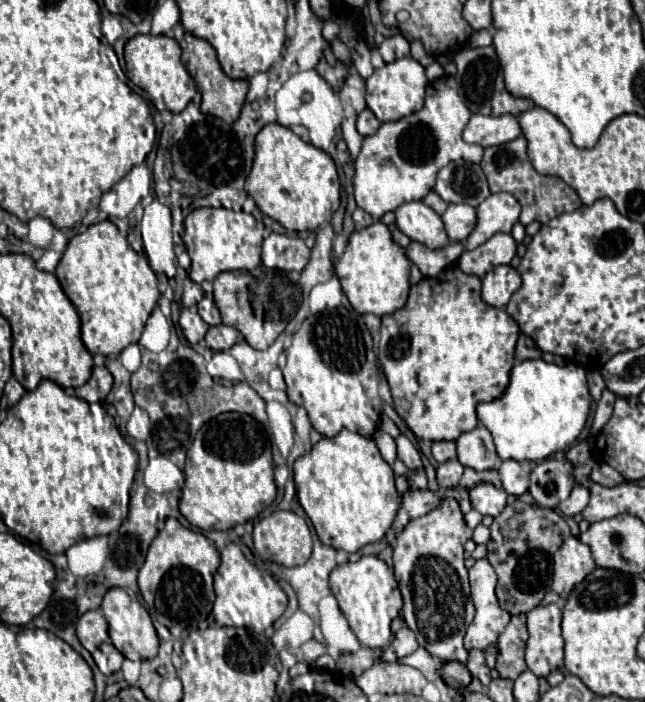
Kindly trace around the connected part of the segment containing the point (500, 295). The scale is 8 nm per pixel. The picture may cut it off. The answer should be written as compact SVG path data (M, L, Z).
M495 266L491 272L483 278L481 298L495 308L505 308L505 304L511 300L513 292L521 286L519 274L511 266Z

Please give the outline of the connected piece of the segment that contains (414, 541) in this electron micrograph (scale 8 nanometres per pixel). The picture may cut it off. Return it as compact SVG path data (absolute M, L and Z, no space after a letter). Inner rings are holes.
M443 498L429 514L415 518L397 536L393 546L393 570L403 596L403 618L415 632L419 646L441 662L467 662L463 636L473 620L475 608L469 596L469 580L463 558L463 544L473 530L467 526L457 500Z

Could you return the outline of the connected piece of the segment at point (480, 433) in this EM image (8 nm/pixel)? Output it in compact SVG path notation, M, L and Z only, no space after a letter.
M481 424L475 430L461 434L455 444L457 444L457 460L467 468L489 470L495 468L499 462L491 432Z

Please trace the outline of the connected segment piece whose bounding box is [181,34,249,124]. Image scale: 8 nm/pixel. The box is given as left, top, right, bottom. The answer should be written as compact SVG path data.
M185 34L181 40L181 48L183 48L183 64L187 68L187 72L193 76L193 80L197 82L197 88L203 96L201 102L201 112L203 114L211 114L217 116L229 124L233 124L239 118L239 112L245 104L245 94L247 94L247 80L231 80L219 66L217 56L213 52L213 46L193 34Z

